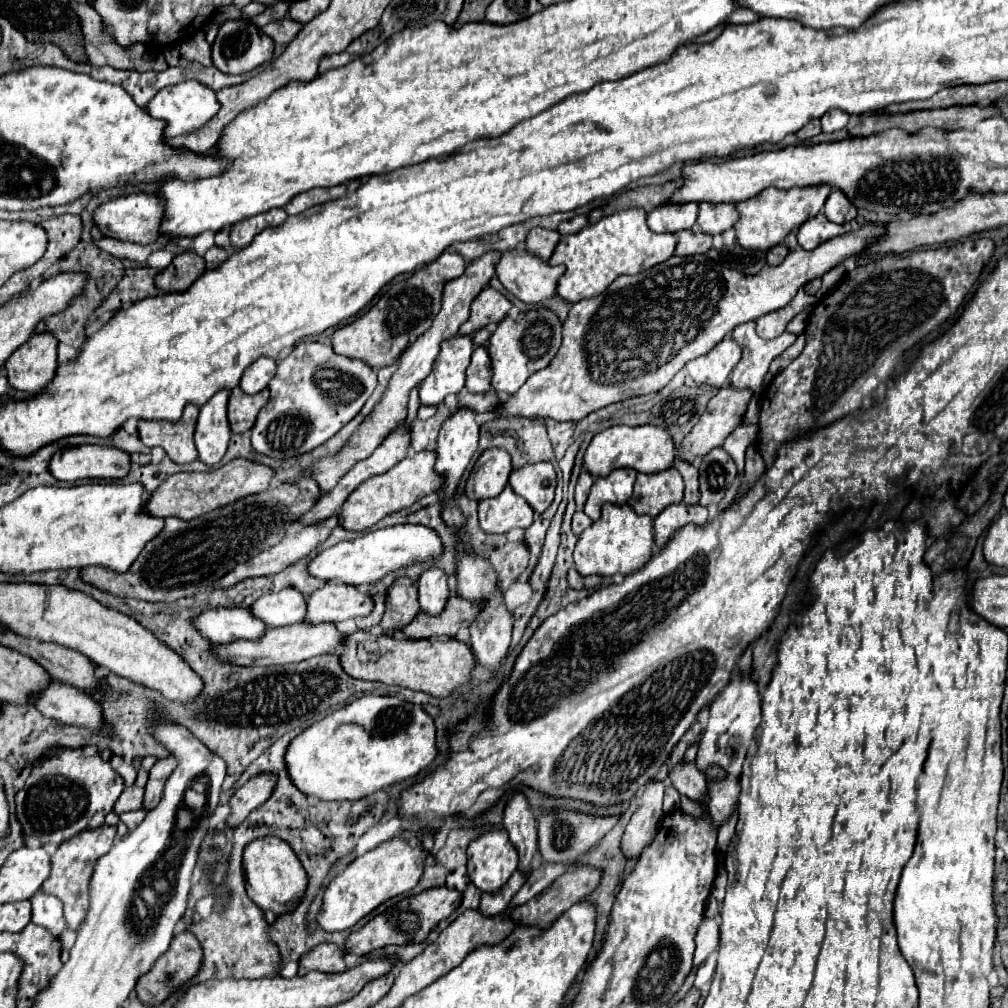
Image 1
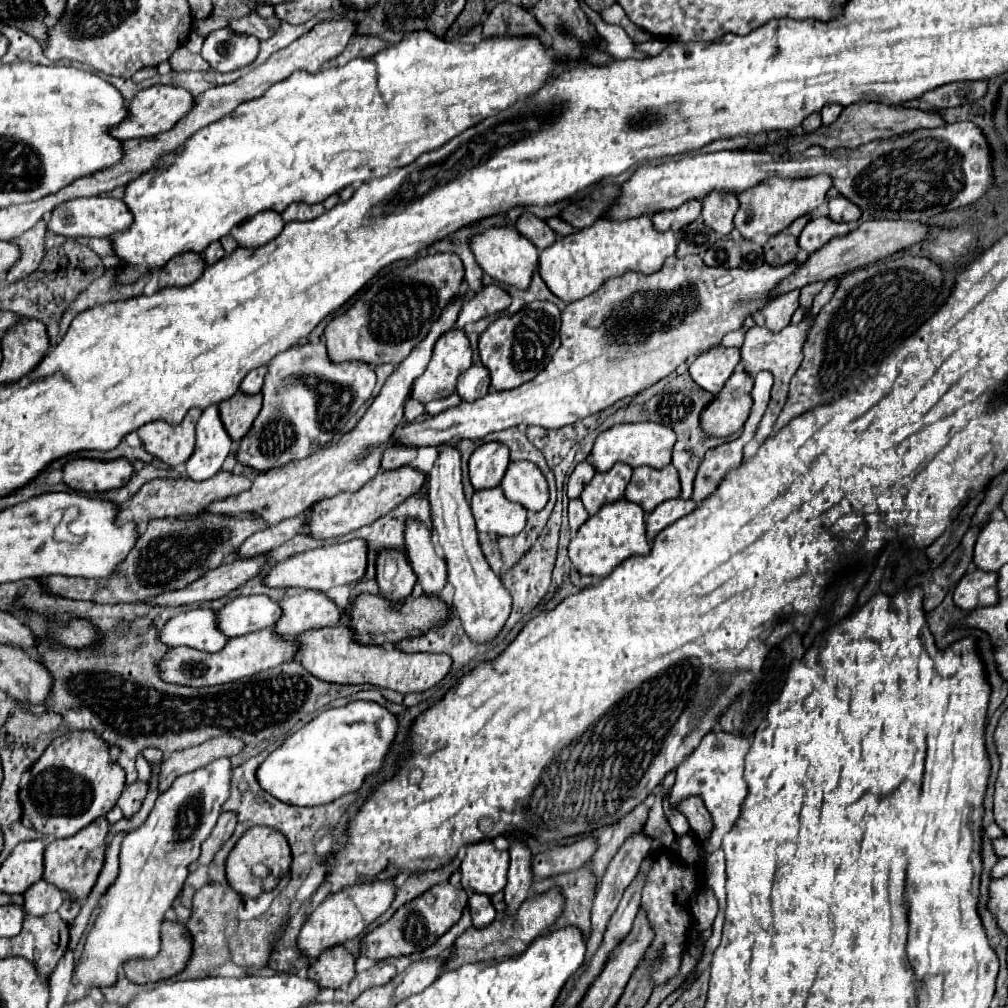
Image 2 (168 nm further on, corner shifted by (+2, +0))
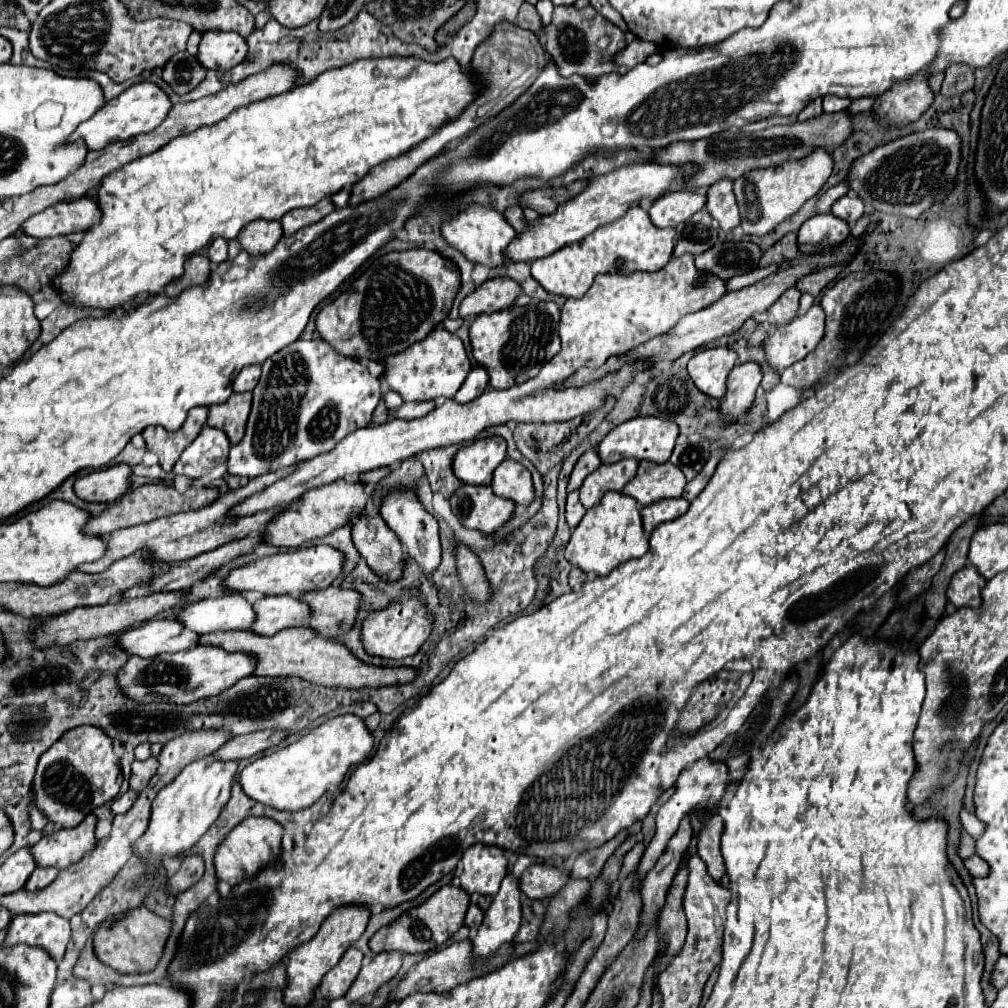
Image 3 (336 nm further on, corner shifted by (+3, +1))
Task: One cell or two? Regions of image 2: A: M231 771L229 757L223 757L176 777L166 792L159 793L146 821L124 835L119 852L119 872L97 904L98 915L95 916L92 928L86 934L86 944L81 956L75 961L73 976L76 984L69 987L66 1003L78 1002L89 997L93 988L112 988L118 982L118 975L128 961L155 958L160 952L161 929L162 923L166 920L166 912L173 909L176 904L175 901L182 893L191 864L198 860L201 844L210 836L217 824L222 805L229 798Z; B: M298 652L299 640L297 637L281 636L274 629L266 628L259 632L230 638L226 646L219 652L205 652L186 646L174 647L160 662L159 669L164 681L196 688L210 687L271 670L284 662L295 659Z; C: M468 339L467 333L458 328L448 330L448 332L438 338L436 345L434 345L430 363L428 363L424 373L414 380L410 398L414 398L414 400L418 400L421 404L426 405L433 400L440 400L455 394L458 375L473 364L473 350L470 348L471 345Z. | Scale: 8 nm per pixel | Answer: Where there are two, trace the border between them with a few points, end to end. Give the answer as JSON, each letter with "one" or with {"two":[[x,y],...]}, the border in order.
{"A":"one","B":"one","C":"one"}

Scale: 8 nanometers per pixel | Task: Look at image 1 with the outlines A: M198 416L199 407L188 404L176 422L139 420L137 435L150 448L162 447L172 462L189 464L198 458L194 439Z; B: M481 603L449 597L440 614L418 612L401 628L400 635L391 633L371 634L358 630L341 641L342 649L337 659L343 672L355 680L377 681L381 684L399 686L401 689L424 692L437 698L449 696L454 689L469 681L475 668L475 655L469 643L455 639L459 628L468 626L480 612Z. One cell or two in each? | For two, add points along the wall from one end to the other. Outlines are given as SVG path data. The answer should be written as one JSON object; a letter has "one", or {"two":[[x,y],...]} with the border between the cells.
{"A":"one","B":{"two":[[399,635],[410,639],[454,639]]}}

